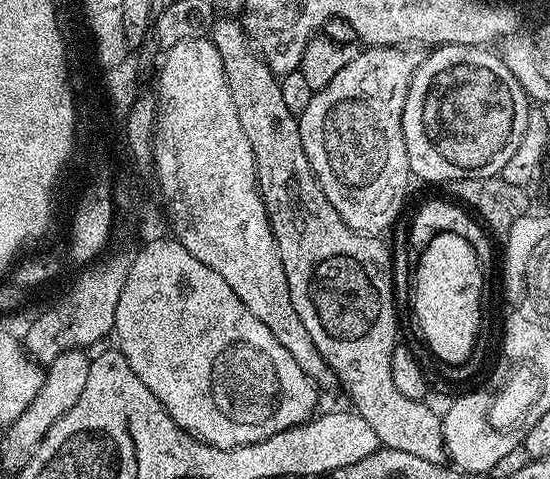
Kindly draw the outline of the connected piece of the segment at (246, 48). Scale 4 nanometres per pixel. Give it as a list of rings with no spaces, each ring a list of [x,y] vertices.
[[[218,16],[211,26],[211,39],[219,51],[219,59],[223,59],[227,87],[231,87],[231,100],[235,102],[235,115],[239,115],[239,123],[251,143],[251,151],[255,153],[257,186],[261,192],[263,207],[269,216],[271,231],[275,235],[295,315],[299,315],[300,322],[307,329],[307,335],[311,335],[311,343],[315,343],[319,355],[323,355],[323,359],[336,375],[340,388],[345,388],[345,393],[353,404],[350,406],[363,419],[367,419],[368,425],[375,430],[378,446],[407,451],[411,455],[419,455],[419,459],[444,462],[447,450],[439,413],[425,401],[407,399],[407,395],[403,395],[403,391],[395,387],[395,379],[391,375],[391,355],[399,344],[399,309],[393,296],[390,246],[386,242],[384,245],[380,236],[360,233],[347,227],[339,211],[331,207],[327,195],[323,195],[311,171],[307,151],[303,151],[303,135],[298,114],[292,113],[287,107],[279,77],[269,69],[264,58],[254,48],[242,22],[236,16]]]

